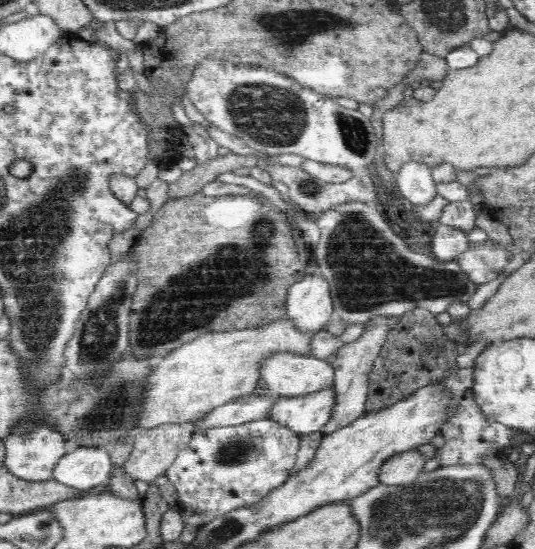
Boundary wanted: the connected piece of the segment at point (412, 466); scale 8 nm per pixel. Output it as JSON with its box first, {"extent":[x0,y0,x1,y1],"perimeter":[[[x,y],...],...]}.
{"extent":[378,448,426,486],"perimeter":[[[417,448],[394,454],[378,470],[378,481],[388,486],[409,484],[424,472],[426,462],[426,456]]]}

